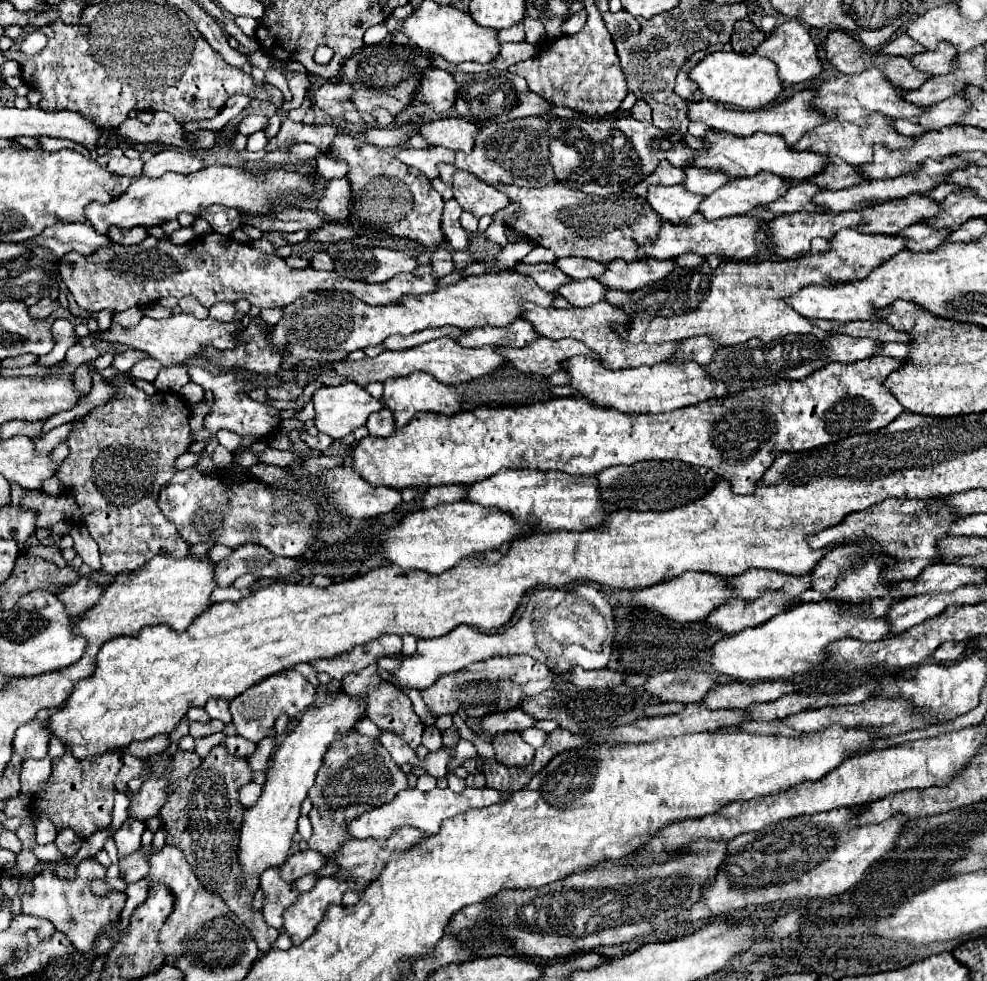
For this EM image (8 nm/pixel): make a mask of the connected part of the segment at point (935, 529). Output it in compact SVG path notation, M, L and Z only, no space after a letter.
M940 497L930 499L886 499L884 503L872 505L864 511L850 513L840 525L824 529L818 535L810 537L812 549L822 549L828 545L836 545L836 541L846 541L848 545L862 543L868 539L878 541L884 555L890 555L898 561L898 565L884 573L888 581L904 581L918 577L928 565L940 563L942 557L938 553L938 541L950 535L950 527L962 519L962 515L954 515L950 507L942 507L942 511L934 511L930 503Z

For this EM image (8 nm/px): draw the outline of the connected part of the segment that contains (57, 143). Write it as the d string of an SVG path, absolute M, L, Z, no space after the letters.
M38 139L38 143L40 143L40 147L42 149L48 149L48 151L58 151L58 149L64 149L64 147L70 147L70 149L78 149L80 153L84 153L84 155L88 155L88 151L82 147L82 145L78 145L78 143L72 143L72 141L64 141L64 139Z

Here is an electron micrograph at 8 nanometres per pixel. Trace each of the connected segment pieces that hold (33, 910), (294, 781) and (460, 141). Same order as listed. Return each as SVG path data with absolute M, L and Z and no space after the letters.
M86 859L78 865L78 873L74 881L58 879L52 871L46 869L32 879L34 893L22 895L22 913L48 919L58 931L62 931L72 941L72 945L80 953L90 953L96 939L102 937L106 931L110 931L120 921L120 913L126 903L126 893L120 891L114 891L106 897L94 897L88 883L92 879L102 879L105 875L106 867L94 859Z
M346 693L332 695L324 705L306 711L300 723L294 727L292 733L280 743L278 751L274 753L272 767L266 773L266 783L262 797L258 803L244 811L244 821L240 829L240 865L242 865L242 879L252 873L262 873L268 867L280 867L292 845L292 837L296 833L296 821L300 817L300 805L306 799L308 789L314 785L314 777L322 767L322 757L334 739L348 733L358 719L364 717L366 703L362 699L350 699Z
M442 117L420 125L420 135L430 145L440 145L452 151L470 153L474 147L474 137L478 137L478 127L462 117Z

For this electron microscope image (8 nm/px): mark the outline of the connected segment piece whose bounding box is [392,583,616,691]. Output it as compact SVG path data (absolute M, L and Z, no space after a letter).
M578 583L574 589L534 589L524 613L508 629L498 633L482 633L476 627L458 625L442 637L418 639L416 653L402 657L402 667L394 671L392 677L402 687L422 691L430 687L440 675L466 669L472 663L480 663L492 657L508 657L518 653L540 659L554 673L570 673L574 667L606 669L612 657L612 649L610 653L602 651L608 641L612 647L614 639L616 619L602 591L588 583Z

